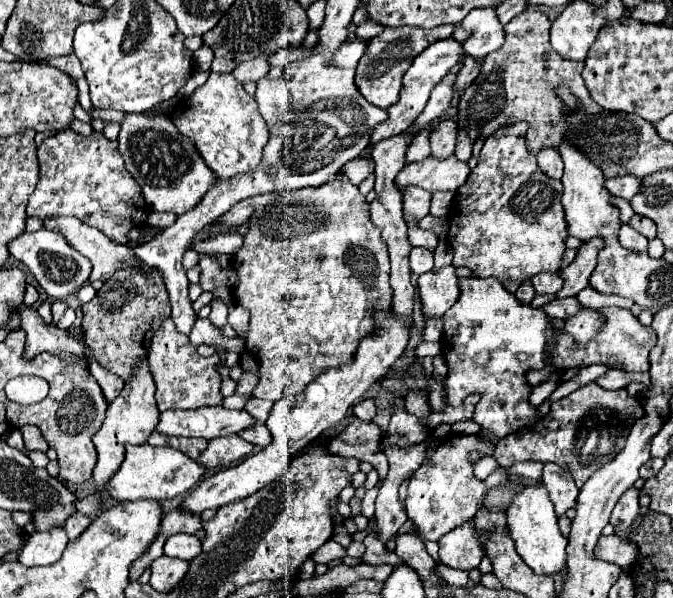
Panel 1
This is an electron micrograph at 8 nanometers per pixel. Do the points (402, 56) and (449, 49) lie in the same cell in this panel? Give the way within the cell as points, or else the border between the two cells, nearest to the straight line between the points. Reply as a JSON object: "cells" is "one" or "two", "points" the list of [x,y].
{"cells":"two","points":[[399,96],[403,76],[405,72],[408,72],[413,60],[418,55],[421,55],[425,48],[437,43],[437,40],[451,37]]}

